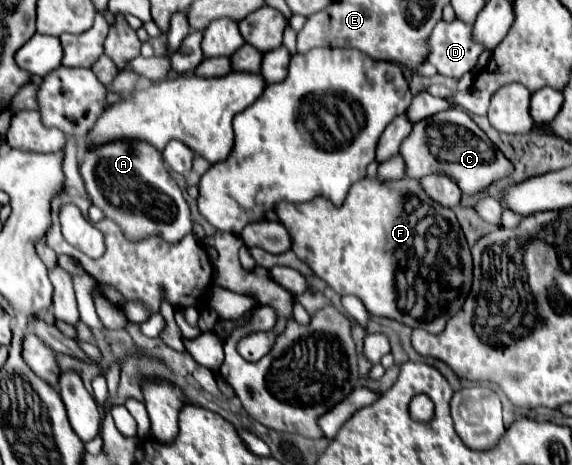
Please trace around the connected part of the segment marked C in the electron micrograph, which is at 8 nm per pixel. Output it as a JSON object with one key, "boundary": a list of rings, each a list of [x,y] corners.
{"boundary":[[[450,109],[444,113],[436,113],[424,121],[414,123],[414,129],[408,139],[404,139],[400,147],[400,155],[404,155],[408,177],[422,179],[430,173],[450,175],[462,193],[474,195],[482,191],[492,181],[510,175],[512,165],[500,151],[490,143],[486,133],[468,117],[468,113],[460,109]]]}

